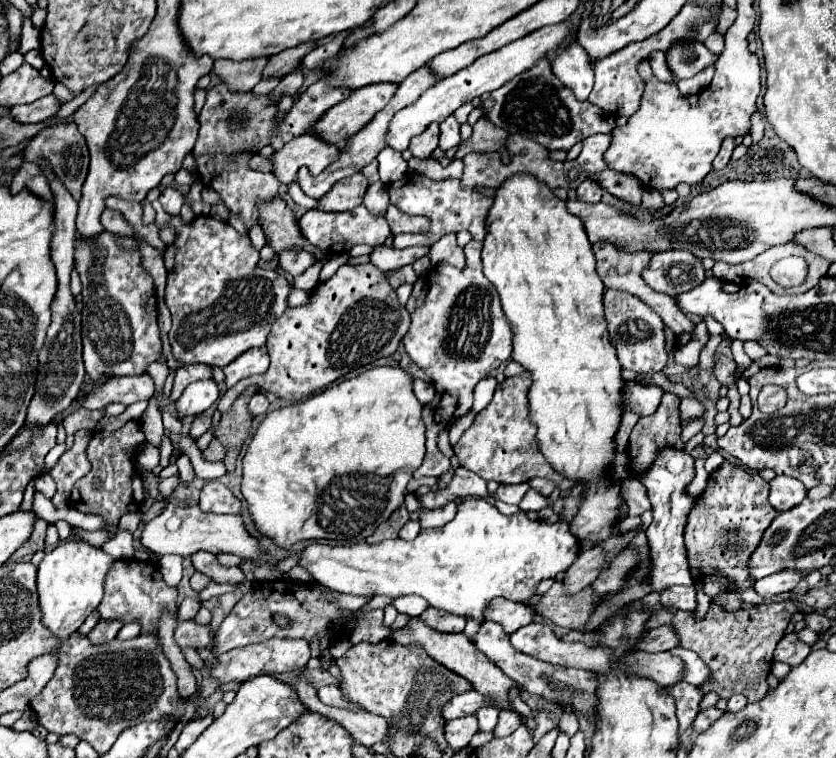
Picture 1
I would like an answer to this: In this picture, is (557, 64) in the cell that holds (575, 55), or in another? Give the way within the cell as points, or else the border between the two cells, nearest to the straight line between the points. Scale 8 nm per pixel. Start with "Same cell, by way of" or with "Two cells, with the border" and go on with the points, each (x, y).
Same cell, by way of (568, 61)

